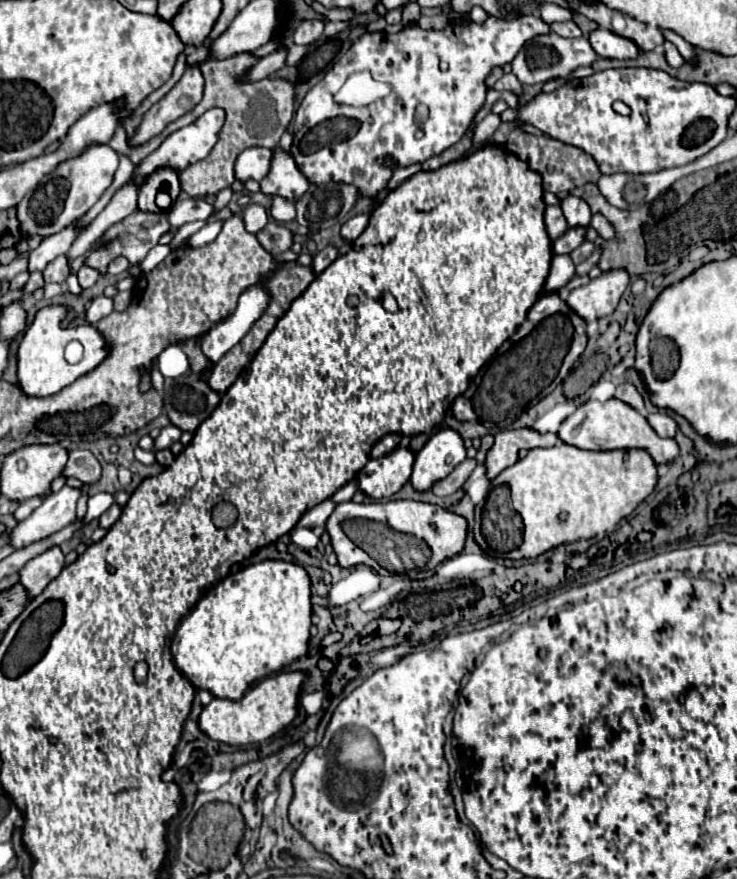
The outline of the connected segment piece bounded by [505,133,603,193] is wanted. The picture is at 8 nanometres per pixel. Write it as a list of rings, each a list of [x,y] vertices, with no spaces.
[[[513,133],[511,139],[505,143],[505,149],[513,155],[517,155],[521,161],[529,165],[535,173],[543,177],[543,191],[551,193],[569,193],[575,187],[581,187],[585,183],[597,183],[601,179],[601,169],[597,169],[597,161],[589,157],[583,149],[577,149],[573,145],[565,145],[549,135],[531,135],[531,133]]]

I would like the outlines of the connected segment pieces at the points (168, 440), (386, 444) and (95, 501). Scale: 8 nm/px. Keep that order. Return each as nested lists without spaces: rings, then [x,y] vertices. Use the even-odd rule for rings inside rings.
[[[167,425],[167,427],[163,427],[161,429],[161,435],[155,439],[155,445],[157,445],[157,449],[167,449],[171,443],[175,443],[175,441],[179,441],[179,437],[181,437],[181,429],[177,429],[175,425]]]
[[[387,433],[385,437],[381,437],[381,441],[377,441],[371,449],[371,457],[377,459],[377,457],[383,457],[385,453],[391,453],[401,441],[401,435],[399,433]]]
[[[101,492],[98,495],[91,495],[87,501],[87,517],[83,523],[89,523],[91,519],[101,517],[114,503],[115,498],[109,497],[109,493]]]

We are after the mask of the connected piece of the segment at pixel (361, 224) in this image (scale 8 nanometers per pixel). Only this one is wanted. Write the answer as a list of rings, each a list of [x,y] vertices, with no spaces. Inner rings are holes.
[[[369,213],[355,215],[355,217],[351,217],[351,219],[341,227],[341,235],[343,235],[347,241],[355,241],[355,239],[363,233],[363,229],[367,227],[367,223],[369,223]]]

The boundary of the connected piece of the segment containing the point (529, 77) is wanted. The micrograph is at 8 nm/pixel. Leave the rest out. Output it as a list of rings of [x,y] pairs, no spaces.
[[[551,33],[551,35],[535,37],[529,43],[525,43],[525,47],[513,59],[511,67],[513,67],[513,73],[517,75],[517,79],[521,83],[535,85],[535,83],[545,83],[545,81],[555,79],[555,77],[567,77],[577,67],[593,65],[593,61],[597,61],[597,59],[599,57],[597,57],[597,53],[593,53],[593,47],[589,45],[589,39],[587,37],[565,39],[565,37],[559,37],[559,35]]]

